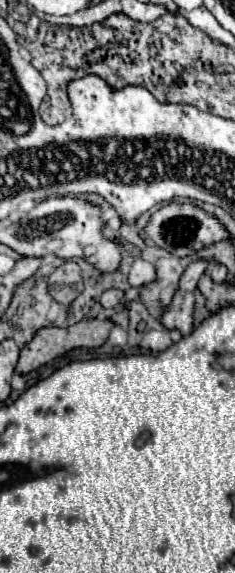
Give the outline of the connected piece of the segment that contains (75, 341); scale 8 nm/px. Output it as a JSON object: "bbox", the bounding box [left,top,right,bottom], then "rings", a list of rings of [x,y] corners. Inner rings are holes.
{"bbox":[16,320,112,374],"rings":[[[82,320],[68,328],[44,326],[22,348],[16,372],[26,374],[74,348],[98,348],[106,342],[112,326],[110,320]]]}

